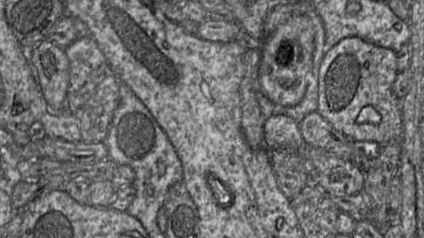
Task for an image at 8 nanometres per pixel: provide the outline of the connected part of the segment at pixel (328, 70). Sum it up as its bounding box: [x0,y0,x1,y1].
[317,37,402,146]

